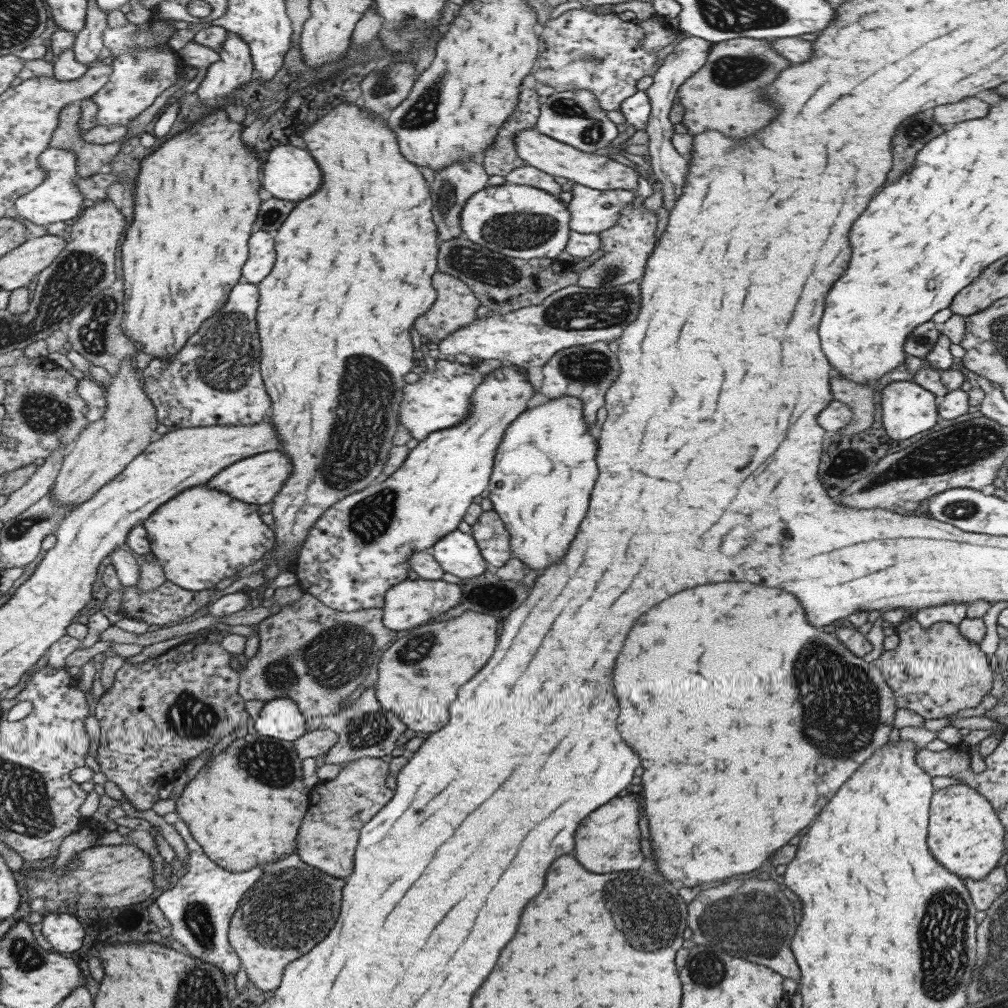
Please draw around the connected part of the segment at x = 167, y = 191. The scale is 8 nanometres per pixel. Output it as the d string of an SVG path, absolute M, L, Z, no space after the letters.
M223 108L211 109L211 112L203 120L195 122L191 128L173 136L171 140L166 140L161 148L157 147L157 150L149 152L139 162L139 172L134 184L133 218L119 248L121 250L119 254L121 254L124 310L120 330L123 336L133 342L135 350L140 348L141 353L152 356L153 359L169 361L175 356L181 348L184 348L186 341L194 336L194 333L201 327L201 322L207 320L225 306L225 300L227 300L231 288L241 281L240 270L248 254L247 238L251 234L251 224L255 220L257 206L259 206L259 198L257 198L257 190L259 190L259 178L257 176L259 176L259 172L257 172L257 162L255 162L253 152L249 152L239 142L239 130L237 130L239 124L233 124L229 121Z

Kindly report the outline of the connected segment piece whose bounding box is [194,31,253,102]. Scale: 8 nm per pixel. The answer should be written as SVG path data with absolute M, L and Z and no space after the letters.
M227 31L217 54L219 59L209 64L194 91L201 102L209 98L227 98L231 92L239 90L239 86L251 83L253 63L247 44L239 36Z

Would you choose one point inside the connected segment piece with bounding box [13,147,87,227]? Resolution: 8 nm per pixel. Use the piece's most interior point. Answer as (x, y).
(56, 199)

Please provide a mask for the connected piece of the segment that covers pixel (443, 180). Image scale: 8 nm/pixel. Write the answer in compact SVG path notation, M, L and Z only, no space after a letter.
M469 158L467 162L456 160L453 164L447 164L445 168L433 172L433 184L431 184L431 200L433 206L431 207L431 220L435 224L437 230L437 240L445 242L462 235L459 224L459 213L465 200L470 195L479 192L482 188L487 186L488 174L483 170L482 164L476 158Z

